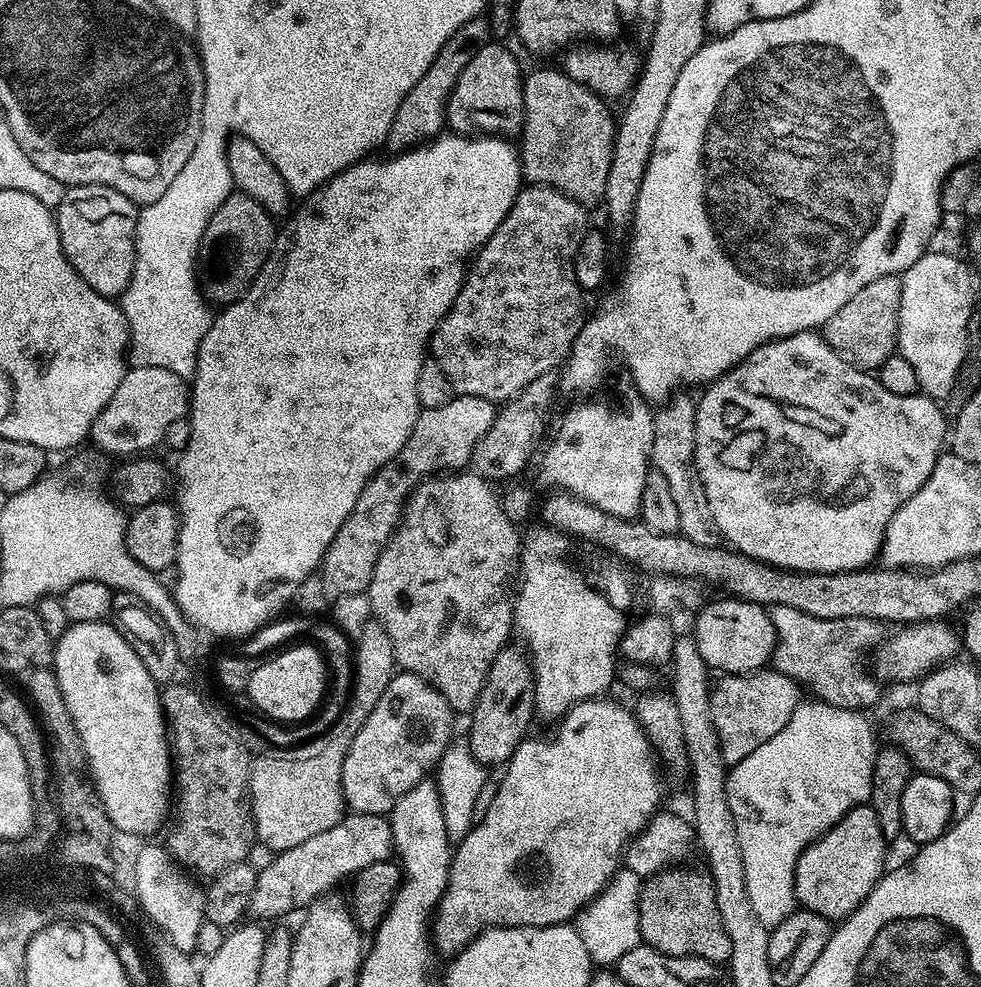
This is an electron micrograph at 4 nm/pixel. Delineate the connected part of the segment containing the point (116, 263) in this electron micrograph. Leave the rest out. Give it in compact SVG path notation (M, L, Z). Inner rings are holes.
M74 184L65 192L68 193L61 198L60 205L55 205L54 215L58 238L70 266L74 266L74 270L83 278L86 286L90 286L90 290L109 298L123 296L136 261L137 205L133 204L130 198L118 194L118 190L101 184Z

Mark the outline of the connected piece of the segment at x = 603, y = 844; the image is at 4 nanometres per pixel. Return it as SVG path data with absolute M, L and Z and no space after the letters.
M608 699L583 700L582 703L575 704L565 716L560 717L555 725L557 728L553 736L548 736L545 740L525 738L518 746L518 750L514 750L514 754L508 759L503 769L504 777L501 778L500 785L497 786L496 793L493 794L492 801L489 802L488 809L484 812L484 817L482 817L482 812L478 822L473 823L471 830L468 831L466 838L455 845L452 866L448 869L448 885L440 898L434 923L430 928L430 936L437 953L461 952L485 928L529 928L530 926L541 928L542 926L567 924L581 908L590 903L598 893L604 891L605 886L612 881L613 876L621 867L622 857L630 843L630 838L643 832L648 821L661 807L660 799L664 800L666 793L664 794L664 788L660 785L660 776L656 773L658 757L644 729L640 727L635 715L629 709L627 712L622 705L615 704L614 701Z

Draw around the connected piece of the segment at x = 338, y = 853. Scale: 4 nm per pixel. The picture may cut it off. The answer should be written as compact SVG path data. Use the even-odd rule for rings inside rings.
M361 812L346 814L334 826L330 826L330 830L322 830L322 834L314 834L314 838L301 842L300 845L290 846L290 850L275 853L269 865L256 873L256 885L250 894L248 912L256 916L284 916L295 908L307 909L313 900L329 893L333 889L331 887L339 880L347 881L355 877L356 873L366 866L374 866L374 862L392 860L395 851L392 822L388 816L375 816Z

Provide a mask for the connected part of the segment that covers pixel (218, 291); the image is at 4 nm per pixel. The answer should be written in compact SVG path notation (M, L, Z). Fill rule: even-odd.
M233 190L226 202L214 210L202 234L198 257L202 291L213 305L227 306L248 293L248 287L262 270L276 242L278 228L272 224L275 223L268 211L239 190Z

